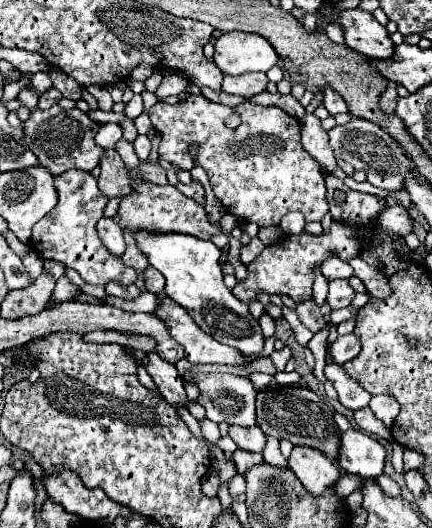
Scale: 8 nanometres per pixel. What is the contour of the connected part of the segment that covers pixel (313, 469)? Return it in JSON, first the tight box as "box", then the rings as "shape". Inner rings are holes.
{"box":[290,447,340,495],"shape":[[[294,447],[290,453],[290,471],[312,495],[322,495],[340,479],[340,469],[322,451],[314,447]]]}

